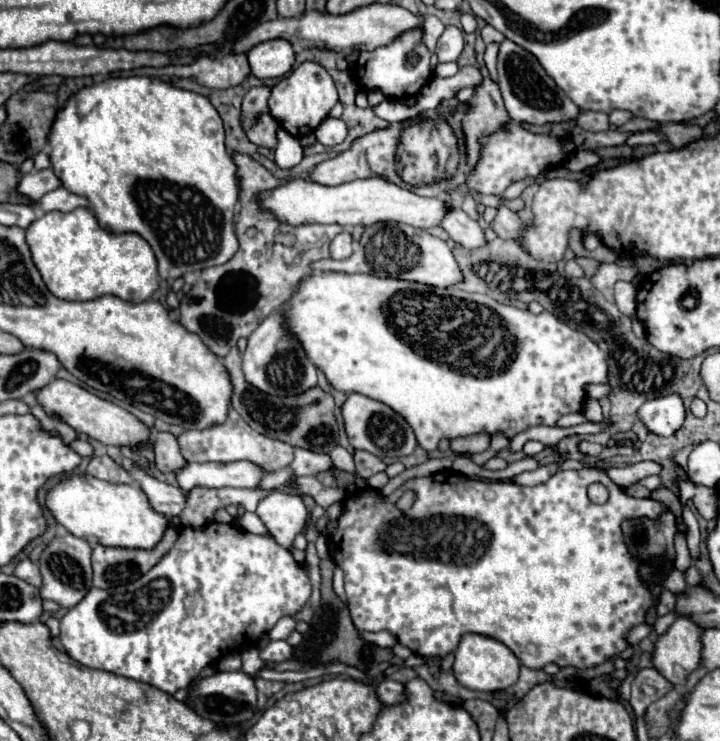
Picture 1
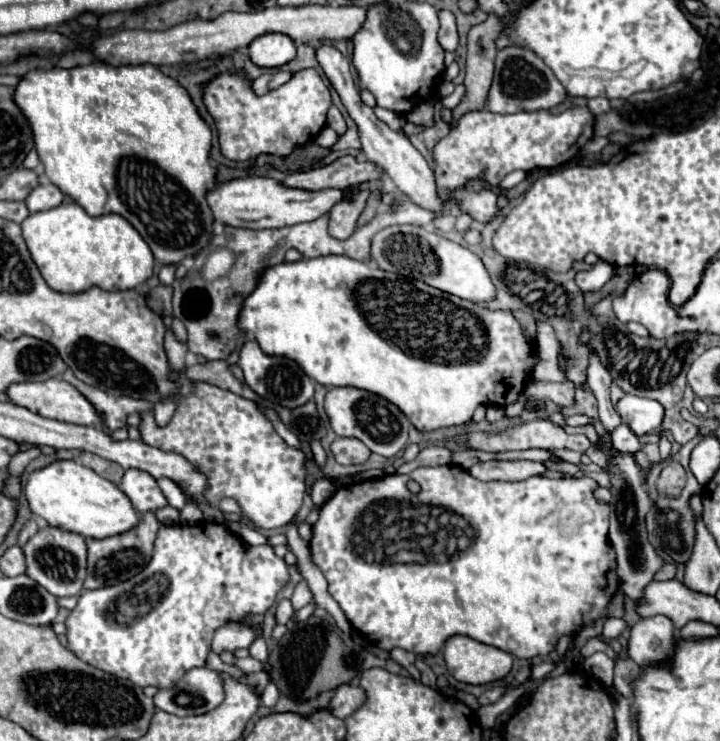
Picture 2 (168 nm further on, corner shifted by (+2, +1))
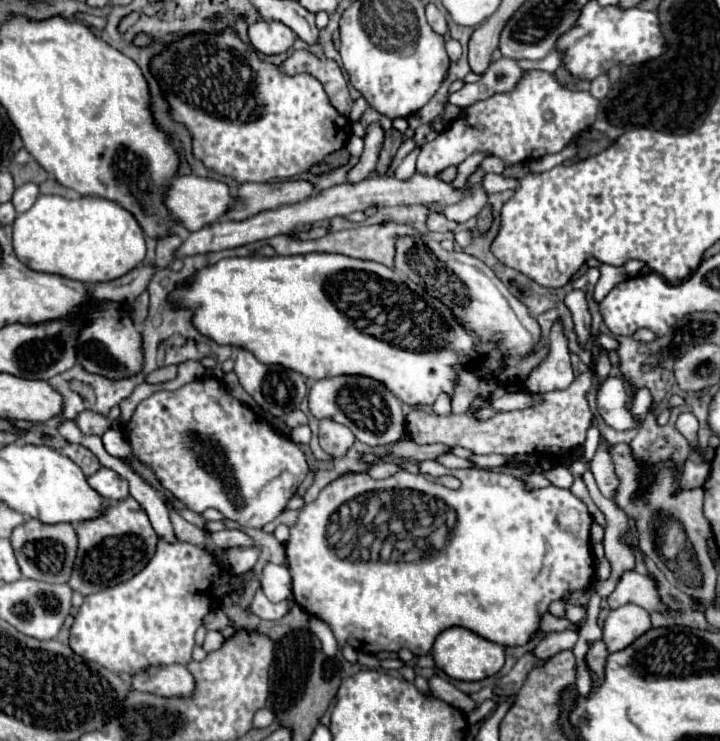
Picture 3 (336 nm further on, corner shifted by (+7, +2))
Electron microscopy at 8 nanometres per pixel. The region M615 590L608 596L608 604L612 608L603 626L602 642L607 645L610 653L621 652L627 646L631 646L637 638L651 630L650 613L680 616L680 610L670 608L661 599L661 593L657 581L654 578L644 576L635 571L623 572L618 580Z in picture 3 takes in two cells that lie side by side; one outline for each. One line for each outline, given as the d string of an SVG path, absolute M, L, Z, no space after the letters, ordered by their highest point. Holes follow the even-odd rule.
M635 571L623 572L615 590L608 596L608 604L615 610L628 604L635 604L645 608L647 612L680 616L680 610L670 608L661 599L657 581Z
M628 604L611 610L603 626L602 642L610 653L621 652L651 630L651 615L645 608Z

